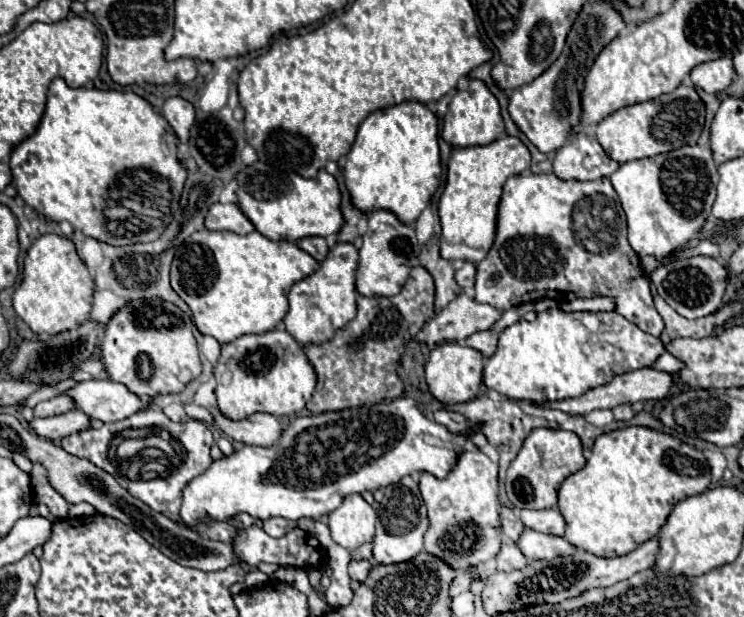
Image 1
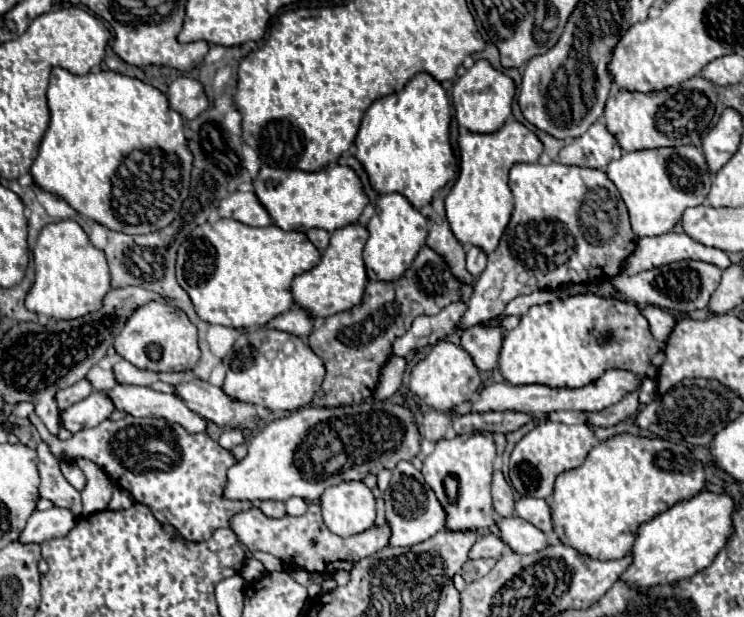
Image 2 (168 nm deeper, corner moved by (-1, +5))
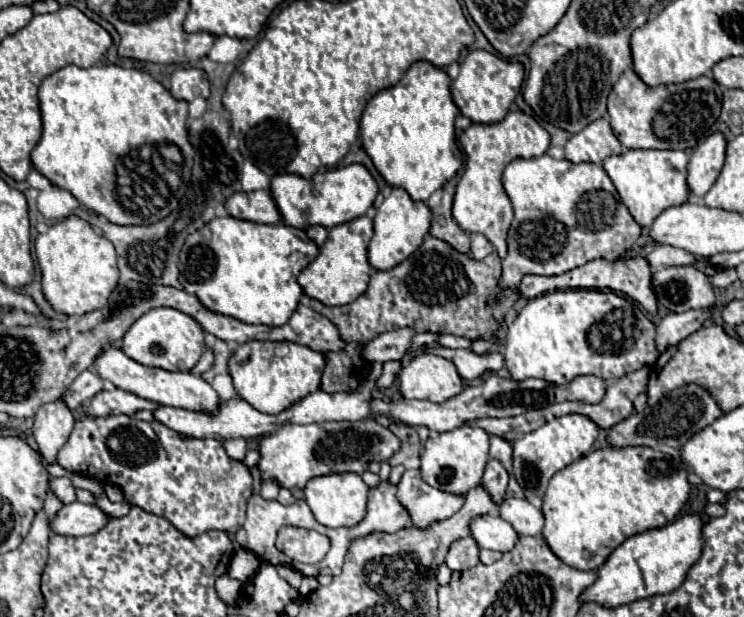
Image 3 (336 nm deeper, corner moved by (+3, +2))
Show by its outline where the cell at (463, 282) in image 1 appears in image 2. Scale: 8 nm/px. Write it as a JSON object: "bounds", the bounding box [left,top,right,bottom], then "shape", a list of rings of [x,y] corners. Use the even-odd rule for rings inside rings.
{"bounds":[466,246,486,276],"shape":[[[478,246],[466,248],[466,266],[472,276],[478,276],[486,268],[486,252],[478,250]]]}

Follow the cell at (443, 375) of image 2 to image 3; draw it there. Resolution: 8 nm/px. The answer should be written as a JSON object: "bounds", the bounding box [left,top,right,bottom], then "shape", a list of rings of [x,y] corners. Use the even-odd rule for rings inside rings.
{"bounds":[398,353,462,403],"shape":[[[420,353],[398,373],[400,393],[406,399],[428,399],[444,403],[462,391],[462,377],[452,361]]]}

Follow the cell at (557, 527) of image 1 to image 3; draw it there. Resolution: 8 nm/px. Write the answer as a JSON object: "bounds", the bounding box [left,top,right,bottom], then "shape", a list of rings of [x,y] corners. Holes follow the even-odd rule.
{"bounds":[500,499,544,535],"shape":[[[506,499],[500,507],[500,517],[506,519],[520,535],[540,535],[544,515],[526,499]]]}

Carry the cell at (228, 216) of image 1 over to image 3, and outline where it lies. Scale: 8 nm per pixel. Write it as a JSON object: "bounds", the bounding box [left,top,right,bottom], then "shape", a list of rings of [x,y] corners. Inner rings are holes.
{"bounds":[224,189,282,225],"shape":[[[260,189],[252,193],[244,193],[244,191],[232,193],[224,205],[228,215],[236,219],[244,219],[260,225],[276,225],[282,221],[268,189]]]}

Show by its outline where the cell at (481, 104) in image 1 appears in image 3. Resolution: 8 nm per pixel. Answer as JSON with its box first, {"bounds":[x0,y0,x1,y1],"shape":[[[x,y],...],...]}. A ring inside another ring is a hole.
{"bounds":[450,49,524,125],"shape":[[[476,49],[470,51],[464,63],[460,65],[460,75],[452,81],[450,93],[464,117],[468,117],[472,123],[490,125],[502,121],[504,115],[510,111],[510,105],[520,93],[522,79],[524,79],[524,67],[520,63],[510,63],[488,51]]]}

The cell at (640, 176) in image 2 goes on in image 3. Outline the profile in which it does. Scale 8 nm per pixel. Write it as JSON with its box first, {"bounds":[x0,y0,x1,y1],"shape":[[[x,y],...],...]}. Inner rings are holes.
{"bounds":[604,149,690,227],"shape":[[[624,149],[620,155],[612,155],[604,159],[604,171],[608,173],[608,177],[612,179],[622,203],[628,207],[630,215],[636,219],[636,223],[640,227],[650,227],[654,223],[654,219],[670,209],[672,205],[682,205],[688,201],[690,197],[690,187],[688,187],[688,155],[684,151],[658,151],[658,149]]]}

